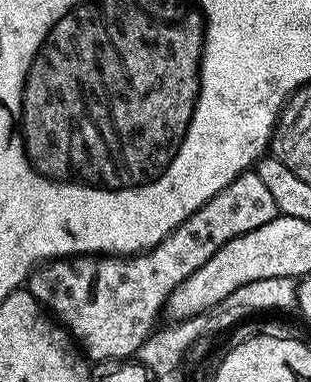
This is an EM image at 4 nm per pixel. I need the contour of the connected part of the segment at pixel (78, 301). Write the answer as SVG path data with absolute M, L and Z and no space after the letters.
M250 169L240 175L227 189L215 193L207 205L203 205L187 221L183 221L159 245L151 251L142 251L140 255L107 255L90 253L74 255L67 259L54 259L38 266L29 274L27 289L37 298L38 303L46 311L59 320L62 327L73 336L78 348L90 360L128 359L136 356L137 350L158 326L157 318L162 318L165 303L171 297L173 290L184 279L191 277L201 265L211 261L211 257L227 241L239 237L243 233L251 233L251 229L259 229L259 225L267 225L278 214L275 201L267 185L263 185L256 170Z

